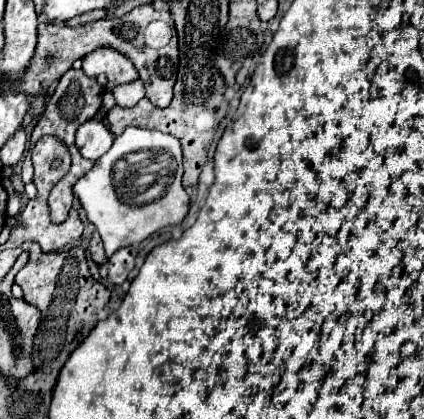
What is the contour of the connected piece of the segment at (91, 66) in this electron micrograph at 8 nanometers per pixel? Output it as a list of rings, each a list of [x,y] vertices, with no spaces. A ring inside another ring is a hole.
[[[109,46],[95,48],[93,52],[83,56],[82,70],[87,76],[105,74],[109,78],[107,90],[115,84],[125,84],[137,78],[137,70],[129,58]]]

